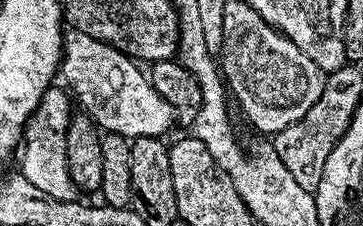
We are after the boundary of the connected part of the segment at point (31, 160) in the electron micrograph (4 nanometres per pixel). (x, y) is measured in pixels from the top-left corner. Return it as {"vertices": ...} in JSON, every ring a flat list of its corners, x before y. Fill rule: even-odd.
{"vertices":[[52,85,24,127,21,150,18,152,18,155,20,154,18,170,23,178,29,181,29,185,37,185,41,193,49,193,49,197,57,197,64,201,74,200,77,195,77,188,69,177,69,165,65,157,67,130,71,124,72,114,72,96,62,86]]}

